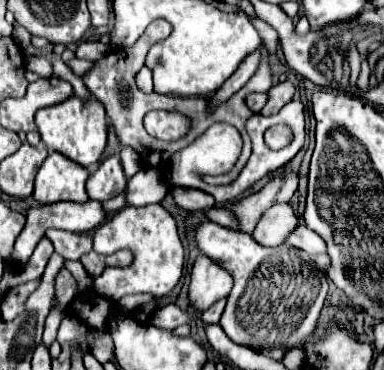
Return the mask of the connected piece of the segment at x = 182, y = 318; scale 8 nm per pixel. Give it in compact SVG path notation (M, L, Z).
M170 303L163 309L157 309L157 313L150 317L149 324L161 329L167 329L167 331L173 331L179 325L189 323L191 317L193 317L191 313L185 313L175 303Z

